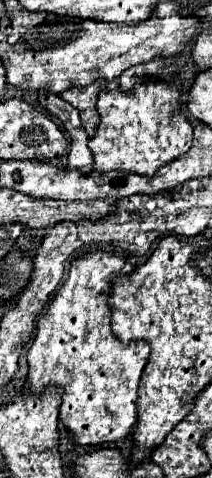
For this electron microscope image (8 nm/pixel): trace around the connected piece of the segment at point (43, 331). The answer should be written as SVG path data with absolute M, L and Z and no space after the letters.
M90 250L86 256L80 256L80 258L74 258L72 260L72 266L70 266L70 272L68 272L68 278L66 282L62 284L62 288L56 292L54 300L48 304L46 312L40 316L38 320L38 326L36 326L36 338L28 350L28 388L32 394L42 394L42 390L46 388L46 384L54 384L58 388L64 388L64 394L62 394L62 406L60 406L60 422L66 426L66 430L72 434L72 440L76 444L90 444L90 446L96 446L96 444L110 444L110 442L118 442L122 438L126 438L136 422L136 402L138 402L138 386L140 386L140 376L142 376L142 370L148 362L148 354L150 354L150 346L146 342L134 342L134 344L120 344L118 338L112 334L110 330L110 288L114 288L112 284L112 276L114 274L120 274L124 266L124 260L122 256L118 254L110 254L110 252L102 252L102 250Z

